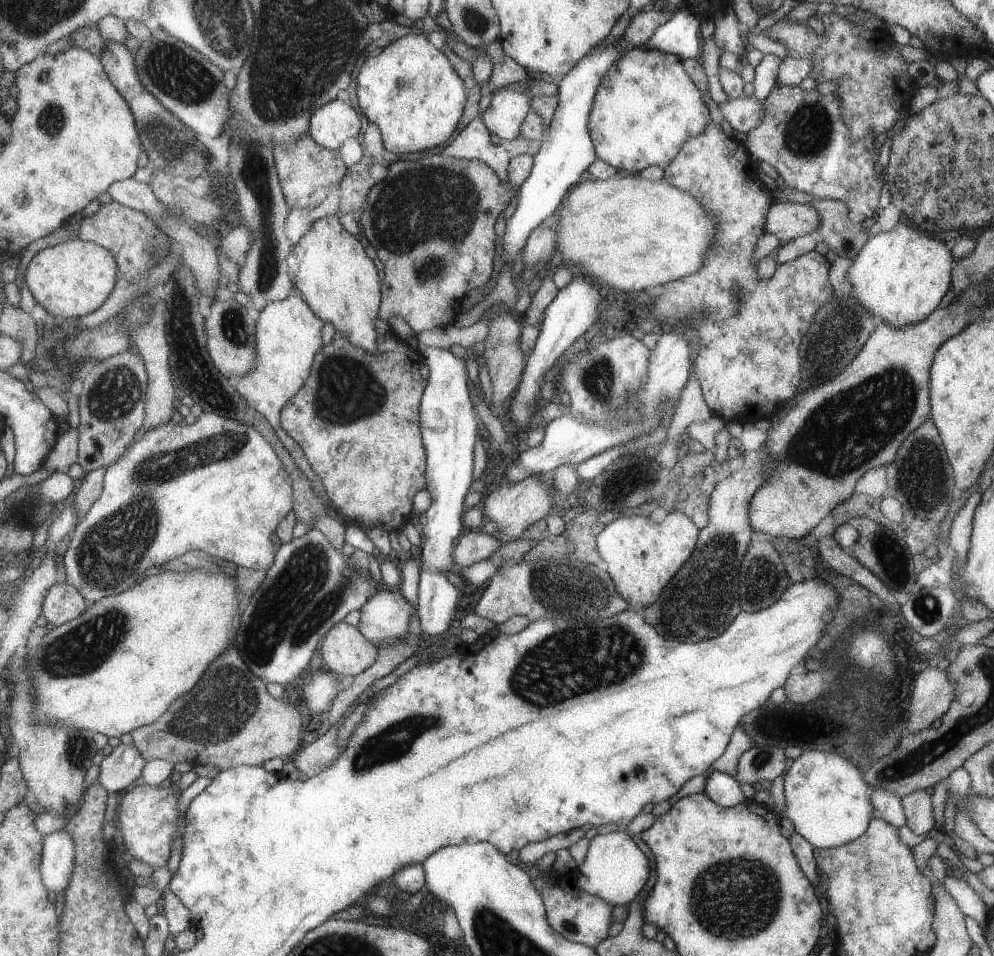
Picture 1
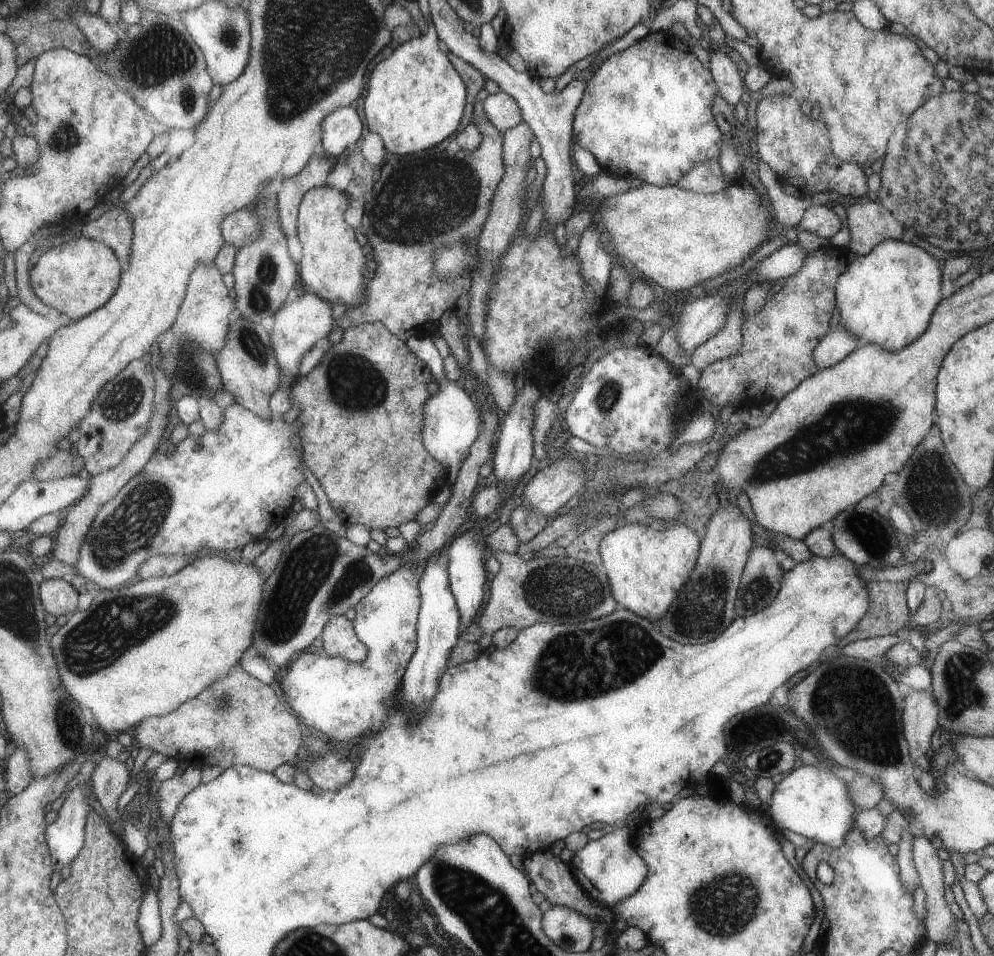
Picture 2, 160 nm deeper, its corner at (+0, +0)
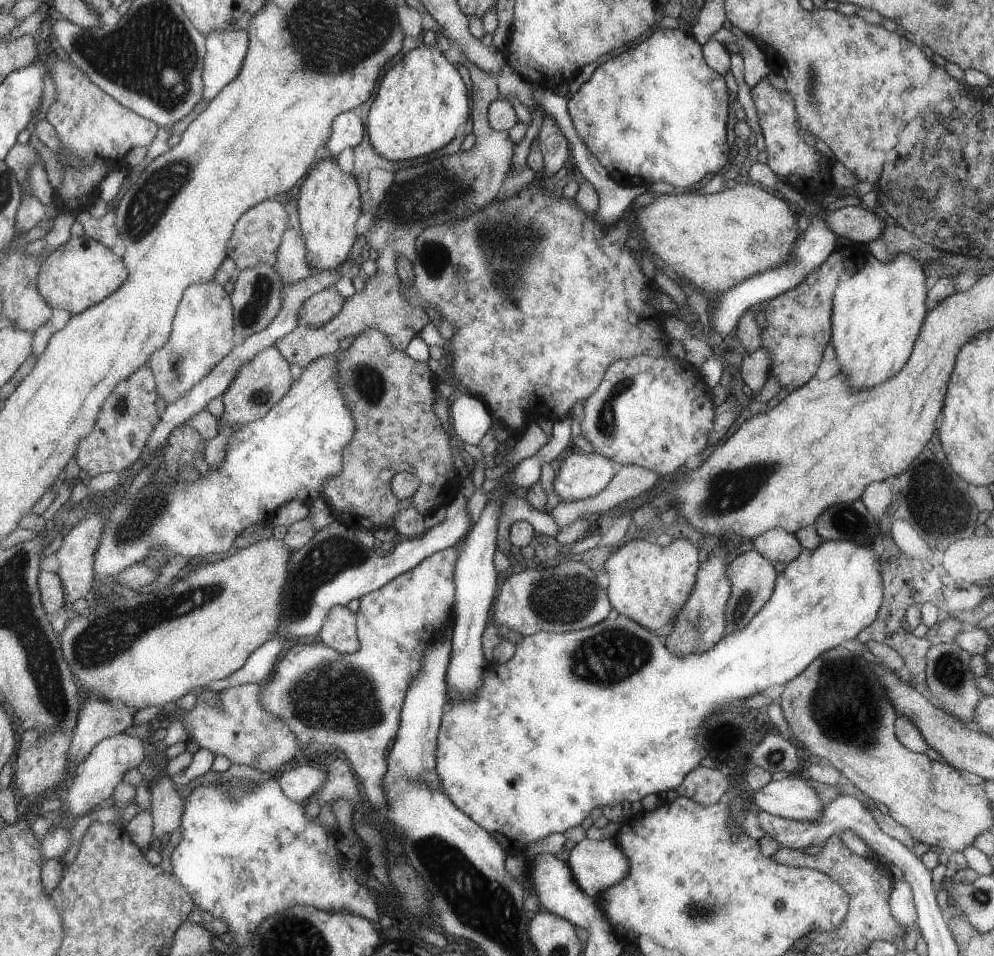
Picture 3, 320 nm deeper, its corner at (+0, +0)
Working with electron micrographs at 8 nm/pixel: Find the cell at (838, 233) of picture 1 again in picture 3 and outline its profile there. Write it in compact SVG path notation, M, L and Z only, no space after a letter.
M899 225L884 226L882 236L875 241L866 243L868 253L873 255L879 262L888 263L898 255L913 257L923 267L929 260L937 260L941 252L923 244L923 240L911 234Z

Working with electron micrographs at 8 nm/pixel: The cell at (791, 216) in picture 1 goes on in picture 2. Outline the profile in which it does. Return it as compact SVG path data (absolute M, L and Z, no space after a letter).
M826 202L807 207L798 223L803 230L826 239L830 239L842 227L839 216L834 210L826 208Z

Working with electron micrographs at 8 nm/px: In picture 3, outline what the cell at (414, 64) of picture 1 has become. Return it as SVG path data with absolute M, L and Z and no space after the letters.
M421 44L390 66L377 85L377 94L367 112L370 144L387 163L429 154L453 140L457 126L467 116L469 98L459 73L437 47Z

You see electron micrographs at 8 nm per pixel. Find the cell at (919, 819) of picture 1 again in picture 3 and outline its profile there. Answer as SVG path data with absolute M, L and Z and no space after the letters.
M905 879L892 882L888 905L893 918L904 927L905 932L909 931L916 922L916 908L911 889Z

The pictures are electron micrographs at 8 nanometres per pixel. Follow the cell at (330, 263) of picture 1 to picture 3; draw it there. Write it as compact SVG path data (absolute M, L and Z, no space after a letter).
M331 154L329 156L320 159L295 190L295 208L299 212L300 231L312 272L334 271L348 257L355 242L353 224L361 214L359 192L353 176L344 173L335 158Z

